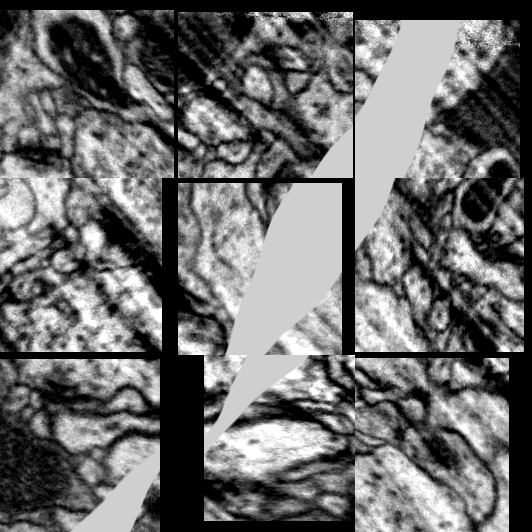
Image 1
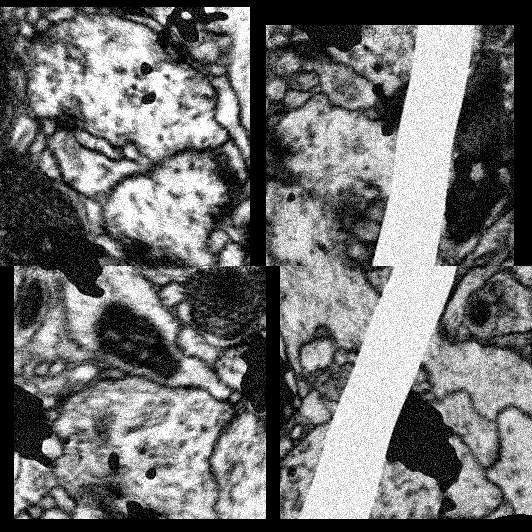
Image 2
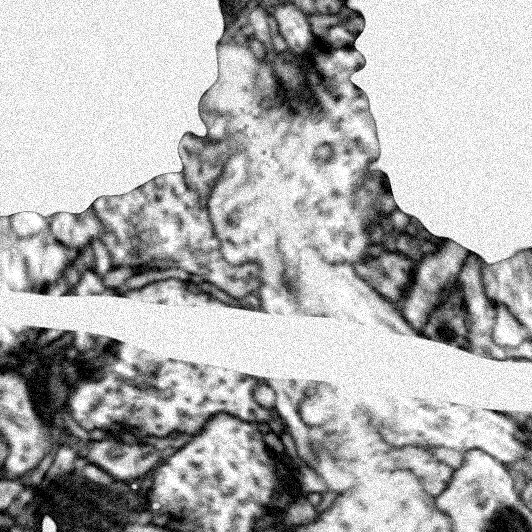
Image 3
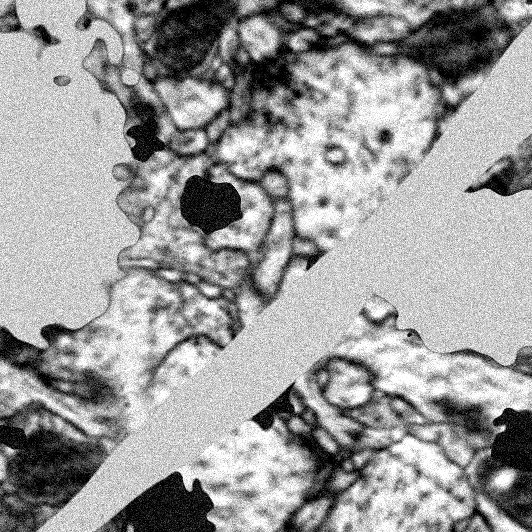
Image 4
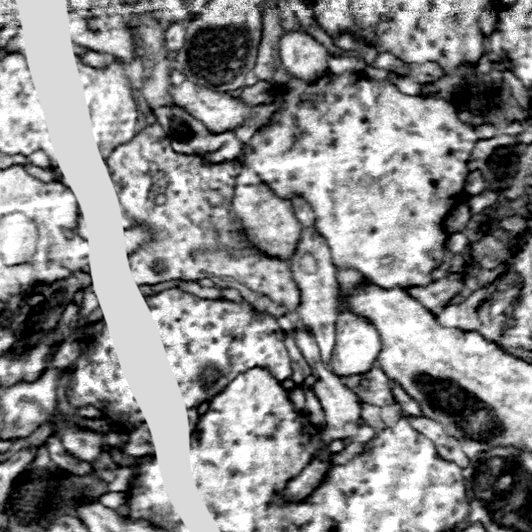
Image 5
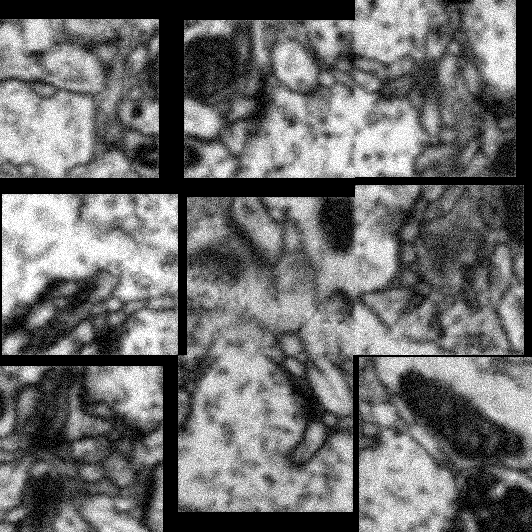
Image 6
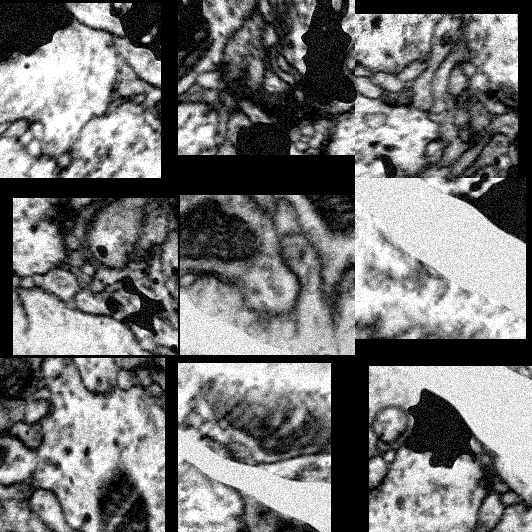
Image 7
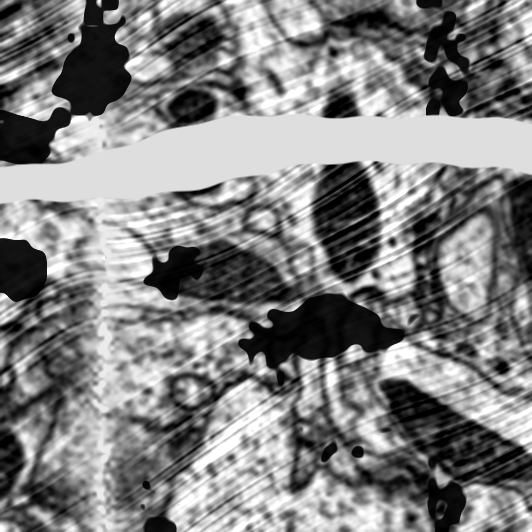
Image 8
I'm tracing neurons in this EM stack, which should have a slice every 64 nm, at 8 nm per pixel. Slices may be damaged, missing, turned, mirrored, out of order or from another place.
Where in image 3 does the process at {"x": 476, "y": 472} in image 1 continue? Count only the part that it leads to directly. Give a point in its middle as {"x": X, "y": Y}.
{"x": 436, "y": 475}

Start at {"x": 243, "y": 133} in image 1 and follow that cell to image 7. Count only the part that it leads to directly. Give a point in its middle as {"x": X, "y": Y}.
{"x": 152, "y": 66}

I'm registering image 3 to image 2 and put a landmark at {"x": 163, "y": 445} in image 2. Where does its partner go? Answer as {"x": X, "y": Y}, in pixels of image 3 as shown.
{"x": 170, "y": 189}

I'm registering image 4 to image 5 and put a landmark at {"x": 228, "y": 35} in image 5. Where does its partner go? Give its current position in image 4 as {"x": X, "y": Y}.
{"x": 192, "y": 20}

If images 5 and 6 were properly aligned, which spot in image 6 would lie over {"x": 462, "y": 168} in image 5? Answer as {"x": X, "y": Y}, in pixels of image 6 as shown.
{"x": 413, "y": 171}

